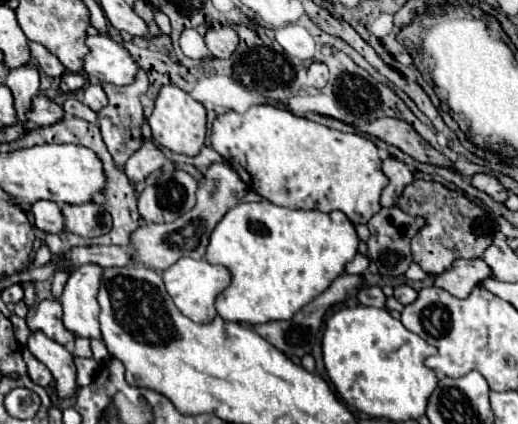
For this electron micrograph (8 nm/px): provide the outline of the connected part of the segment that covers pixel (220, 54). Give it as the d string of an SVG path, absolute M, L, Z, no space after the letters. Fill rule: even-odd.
M217 26L217 28L209 28L207 34L205 34L205 44L211 52L211 56L215 58L229 58L237 44L239 44L239 38L237 38L237 32L229 26Z

